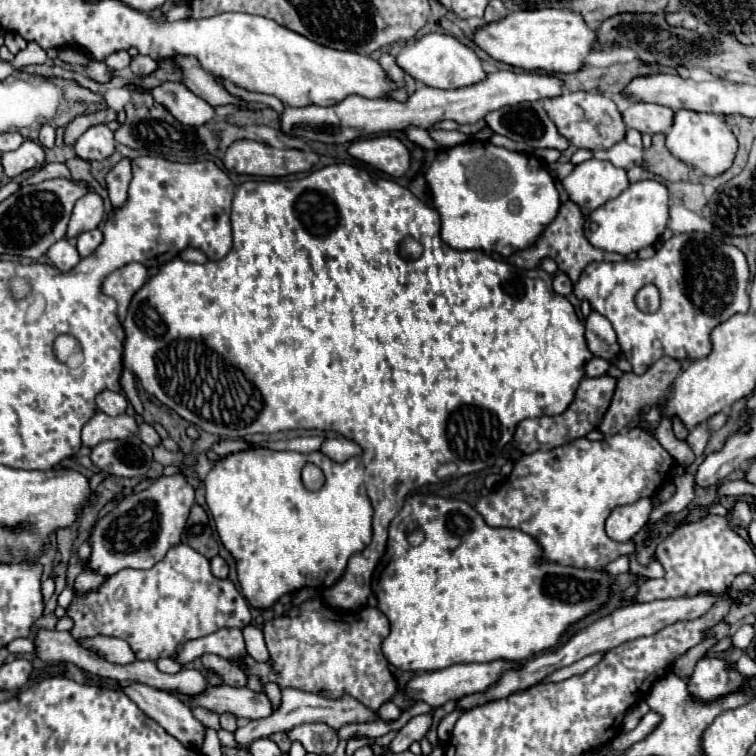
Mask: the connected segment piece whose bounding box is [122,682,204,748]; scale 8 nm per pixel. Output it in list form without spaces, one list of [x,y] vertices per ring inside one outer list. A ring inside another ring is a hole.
[[[132,682],[122,692],[152,720],[156,720],[168,734],[184,746],[200,748],[204,742],[204,726],[192,716],[190,708],[172,692],[152,688],[148,684]]]

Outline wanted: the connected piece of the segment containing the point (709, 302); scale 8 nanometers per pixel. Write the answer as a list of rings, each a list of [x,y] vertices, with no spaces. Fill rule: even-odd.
[[[698,232],[690,234],[676,234],[670,240],[666,240],[652,258],[632,258],[626,262],[592,262],[586,266],[574,284],[574,294],[580,300],[588,300],[590,306],[600,312],[604,318],[608,318],[616,330],[618,344],[628,358],[628,362],[634,368],[634,374],[644,374],[646,368],[650,368],[656,360],[662,356],[670,356],[676,360],[698,360],[710,354],[710,332],[726,322],[734,314],[746,314],[750,310],[750,298],[748,298],[748,282],[750,282],[750,268],[746,262],[746,256],[740,248],[732,244],[718,244],[714,238],[702,236]],[[654,284],[660,290],[662,304],[654,314],[644,314],[636,308],[634,296],[636,292],[646,286]]]

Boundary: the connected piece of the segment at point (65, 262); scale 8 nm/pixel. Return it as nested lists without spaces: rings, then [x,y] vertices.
[[[60,240],[60,242],[52,244],[48,250],[48,258],[62,272],[70,272],[80,262],[80,254],[78,254],[76,246],[68,240]]]

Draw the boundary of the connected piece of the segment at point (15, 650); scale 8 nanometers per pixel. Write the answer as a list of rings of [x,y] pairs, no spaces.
[[[18,638],[18,640],[12,640],[12,642],[10,642],[8,650],[10,650],[12,654],[24,654],[24,652],[34,654],[34,652],[36,652],[36,646],[34,646],[34,642],[32,642],[30,638]]]

